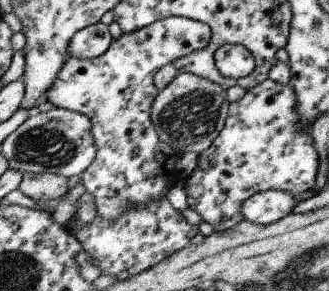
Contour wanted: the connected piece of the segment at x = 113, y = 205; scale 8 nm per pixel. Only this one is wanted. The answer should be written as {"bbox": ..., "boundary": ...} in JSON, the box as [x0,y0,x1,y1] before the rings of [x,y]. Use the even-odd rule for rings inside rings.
{"bbox":[44,16,210,221],"boundary":[[[171,16],[142,27],[133,33],[122,33],[119,38],[112,40],[110,46],[102,55],[92,59],[67,57],[54,81],[48,87],[44,100],[50,102],[53,108],[63,108],[67,111],[79,112],[90,121],[90,134],[95,148],[95,157],[78,177],[84,189],[93,196],[96,216],[106,221],[114,221],[126,209],[146,207],[152,201],[166,199],[168,189],[175,183],[181,183],[185,176],[178,173],[174,164],[180,159],[178,149],[162,143],[152,127],[150,109],[158,93],[154,87],[153,76],[160,67],[188,57],[192,53],[202,51],[210,40],[210,29],[204,23]]]}

